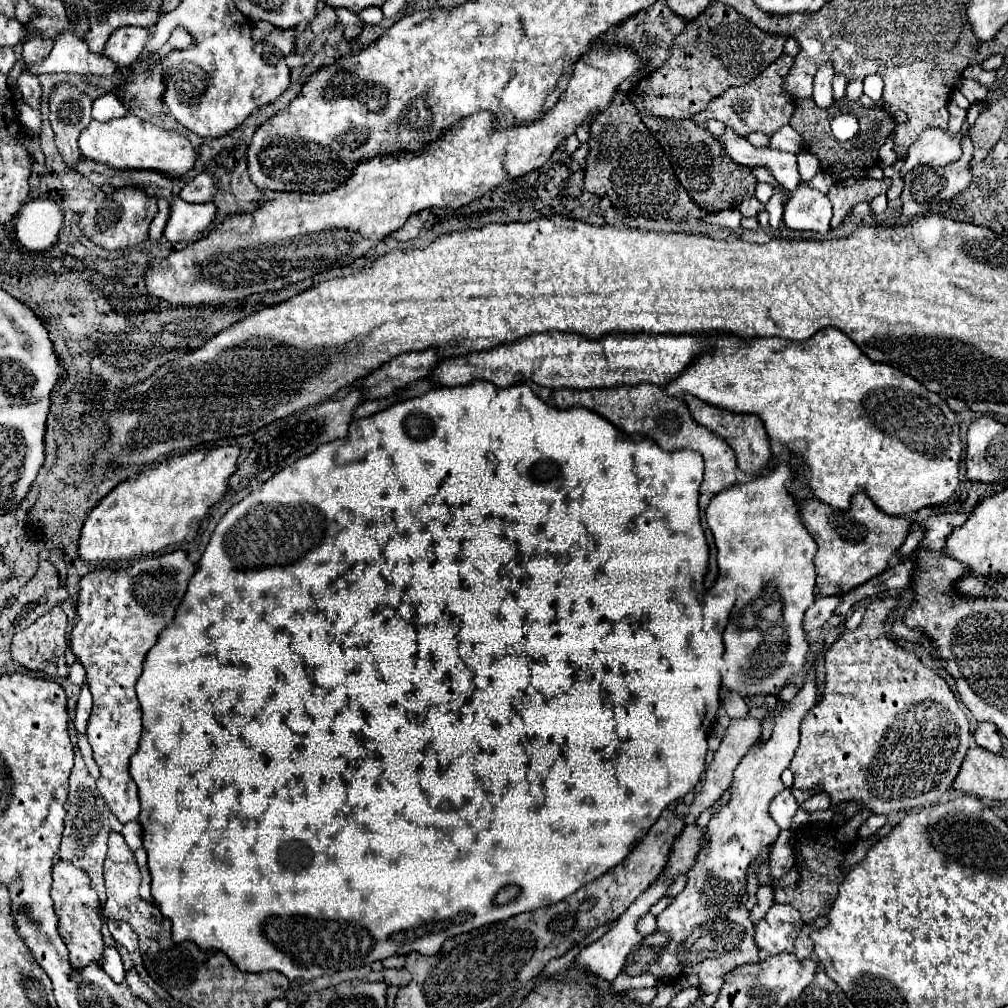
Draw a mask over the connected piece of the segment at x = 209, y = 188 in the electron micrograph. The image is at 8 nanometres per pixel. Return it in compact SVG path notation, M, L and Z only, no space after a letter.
M200 173L196 179L192 179L188 185L182 187L180 197L188 203L206 203L212 201L216 193L216 185L208 173Z

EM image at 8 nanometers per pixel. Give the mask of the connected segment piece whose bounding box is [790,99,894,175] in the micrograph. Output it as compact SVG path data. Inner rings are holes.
M812 99L796 103L796 111L794 111L792 119L790 119L790 125L792 125L792 129L796 129L802 135L806 151L818 157L820 169L824 173L828 173L828 175L836 175L846 167L862 167L862 169L874 167L878 163L878 149L884 145L884 141L888 139L888 135L894 129L894 123L892 123L890 115L882 107L866 109L858 101L834 101L832 107L820 109ZM838 113L852 113L860 121L860 131L852 137L852 141L840 143L830 133L830 123Z

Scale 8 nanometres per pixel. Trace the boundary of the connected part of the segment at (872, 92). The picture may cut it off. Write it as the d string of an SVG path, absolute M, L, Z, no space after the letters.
M872 75L872 77L864 79L864 95L868 95L874 103L880 101L880 97L882 97L882 79L878 79L878 75Z

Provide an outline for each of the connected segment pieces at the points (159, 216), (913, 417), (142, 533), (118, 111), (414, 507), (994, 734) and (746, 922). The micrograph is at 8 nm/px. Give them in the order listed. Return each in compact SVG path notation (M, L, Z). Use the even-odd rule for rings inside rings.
M158 201L158 213L156 213L156 217L152 219L152 225L150 225L150 239L162 237L166 219L168 219L168 201Z
M826 327L818 333L814 333L810 339L806 341L790 341L790 339L780 339L780 337L758 337L758 339L742 339L736 337L732 333L708 333L706 335L706 347L694 357L694 361L680 373L676 375L676 379L672 379L670 383L662 385L662 389L672 395L672 397L684 397L684 395L694 395L706 403L712 403L720 409L732 411L732 413L754 413L762 419L766 433L770 439L780 441L782 445L786 445L792 453L802 453L806 467L810 469L810 491L816 499L820 499L822 503L834 505L836 509L848 509L850 507L850 497L856 493L866 493L878 509L882 509L888 515L906 515L906 513L914 513L922 507L934 507L934 505L942 505L946 503L960 487L960 457L962 457L962 439L960 439L960 427L956 421L956 415L950 411L950 407L946 405L944 397L940 397L938 393L930 393L928 389L924 389L922 383L918 383L916 379L904 375L902 371L884 365L884 363L876 363L870 361L840 329L834 327Z
M216 447L210 451L198 449L186 455L174 455L162 461L154 469L146 469L144 473L120 483L112 489L86 517L82 535L80 535L80 549L78 555L82 561L98 563L98 561L130 561L142 555L150 555L156 551L166 549L168 545L192 541L200 527L202 517L208 513L210 505L218 503L224 493L228 491L228 477L236 471L240 449L238 447Z
M104 93L102 97L94 99L92 105L92 119L96 121L112 121L118 117L124 117L128 111L124 109L124 105L118 101L118 97L114 93Z
M474 381L474 383L470 383L470 385L466 385L466 387L454 387L454 389L446 389L446 387L442 387L442 389L432 389L432 391L428 391L428 393L424 393L424 395L420 395L420 397L414 397L414 399L406 399L406 401L400 401L400 403L394 403L394 405L392 405L392 407L388 407L388 409L384 409L384 411L380 411L380 413L374 413L374 415L372 415L372 419L370 419L370 421L372 421L372 423L370 423L370 425L372 425L372 439L370 439L370 431L366 431L366 429L362 429L362 427L360 427L360 423L358 423L358 421L354 421L354 423L352 423L352 425L350 425L350 433L348 433L348 437L346 437L346 439L338 439L338 441L334 441L334 443L326 443L326 445L322 445L322 447L318 447L318 449L316 449L316 451L312 451L312 453L310 453L310 455L304 455L304 457L302 457L302 459L298 459L298 461L296 461L296 463L292 463L292 465L290 465L290 467L284 467L284 469L282 469L282 471L278 471L278 473L276 473L276 475L274 475L274 477L272 477L272 479L270 479L270 481L266 481L266 483L260 483L260 485L258 485L258 487L256 487L256 489L254 489L254 491L252 491L252 493L250 493L250 495L248 495L248 497L244 497L244 499L242 499L242 501L240 501L240 503L236 503L236 505L234 505L234 507L232 507L232 509L230 509L230 511L228 511L228 513L226 513L226 515L224 515L224 517L222 517L222 519L220 519L220 521L218 521L218 525L216 525L216 529L214 529L214 533L212 533L212 537L210 537L210 541L208 541L208 545L206 545L206 551L204 551L204 553L202 553L202 557L200 557L200 561L198 561L198 569L196 569L196 575L194 575L194 577L192 577L192 579L190 579L190 583L188 583L188 591L186 591L186 595L184 595L184 599L182 599L182 603L180 603L180 605L178 605L178 611L176 611L176 617L174 617L174 623L170 623L170 625L168 625L168 627L166 627L166 629L164 629L164 631L162 631L162 635L160 635L160 637L158 637L158 643L156 643L156 645L154 645L154 647L152 647L152 649L150 649L150 651L148 651L148 655L146 655L146 659L144 659L144 671L142 671L142 675L140 675L140 679L138 679L138 683L136 683L136 693L138 693L138 703L140 703L140 707L142 707L142 727L144 727L144 729L142 729L142 737L140 737L140 743L138 743L138 751L136 751L136 753L134 753L134 755L132 755L132 759L130 759L130 775L132 775L132 779L134 779L134 781L136 781L136 785L138 785L138 795L140 795L140 803L142 803L142 811L140 811L140 825L142 825L142 843L144 843L144 849L146 849L146 853L148 853L148 869L150 869L150 875L152 875L152 897L154 897L154 901L156 901L156 905L158 905L158 907L160 907L160 911L162 911L162 915L164 915L164 917L168 917L168 919L170 919L170 921L172 921L172 939L174 939L174 941L194 941L194 943L196 943L196 945L198 945L198 947L200 947L200 949L218 949L218 951L222 951L222 953L226 953L226 955L228 955L228 957L230 957L230 959L234 959L234 963L236 963L236 965L238 965L238 967L240 967L240 969L244 969L244 971L272 971L272 969L274 969L274 971L280 971L280 973L284 973L284 975L286 975L286 977L288 977L288 979L296 979L296 977L304 977L304 979L306 979L306 981L312 981L312 979L316 979L316 977L322 977L322 975L332 975L332 973L336 973L336 971L344 971L344 969L354 969L354 967L362 967L362 965L372 965L372 963L374 963L374 961L382 961L382 959L386 959L386 957L390 957L390 955L394 955L394 953L410 953L410 951L418 951L418 953L422 953L422 955L434 955L434 953L438 953L438 949L440 949L440 945L442 945L442 943L444 943L444 939L446 939L446 937L454 937L454 935L460 935L460 933L468 933L468 931L472 931L472 929L478 929L478 927L482 927L482 925L488 925L488 923L494 923L494 921L504 921L504 919L508 919L508 917L514 917L514 915L518 915L518 913L526 913L526 911L532 911L532 909L540 909L540 907L548 907L548 905L554 905L554 903L558 903L558 901L562 901L562 899L566 899L566 897L568 897L568 895L572 895L572 893L574 893L574 891L578 891L578 889L580 889L580 887L582 887L582 885L586 885L586 883L590 883L590 881L594 881L594 879L598 879L598 877L602 877L602 875L604 875L604 873L606 873L606 871L610 871L610 869L612 869L612 867L616 867L616 865L618 865L618 863L622 863L622 859L626 859L626 855L628 855L628 853L630 853L630 851L632 851L632 847L634 847L634 845L636 845L636 843L638 843L638 841L640 841L640 839L644 839L644 837L646 837L646 833L648 833L648 831L650 831L650 827L652 827L652 825L654 825L654 823L656 823L656 821L658 821L658 817L660 817L660 813L662 813L662 811L664 811L664 809L666 809L666 807L668 807L668 805L670 805L670 803L672 803L672 801L678 801L678 799L682 799L682 797L684 797L684 795L686 795L686 793L688 793L688 791L692 791L692 789L694 789L694 787L696 787L696 783L698 783L698 781L700 781L700 775L702 775L702 771L704 771L704 757L706 757L706 749L708 749L708 747L706 747L706 735L708 735L708 733L709 733L709 732L710 732L710 731L711 731L711 730L712 730L712 729L713 729L713 727L714 727L714 726L715 726L715 725L716 725L716 720L715 720L715 719L716 719L716 711L718 711L718 705L720 705L720 701L718 701L718 691L720 691L720 659L722 659L722 653L724 653L724 644L723 644L723 639L722 639L722 636L723 636L723 632L724 632L724 625L727 625L727 624L728 624L728 621L729 621L729 620L730 620L730 613L731 613L731 612L732 612L732 609L733 609L733 608L734 608L734 603L736 603L736 595L734 595L734 593L732 593L732 589L730 589L730 587L714 587L714 585L713 585L713 586L711 586L711 587L709 587L709 588L706 588L706 587L705 587L705 586L704 586L704 585L702 585L702 581L704 581L704 573L706 573L706 567L708 567L708 545L706 545L706 537L704 537L704 531L702 531L702 525L700 525L700 513L698 513L698 497L700 497L700 493L698 493L698 487L700 487L700 483L702 483L702 473L704 473L704 459L702 459L702 455L698 455L698 453L696 453L696 451L686 451L686 449L682 449L682 451L672 451L672 453L670 453L670 451L662 451L662 449L660 449L660 447L658 447L658 445L656 445L656 443L654 443L654 441L652 441L652 439L646 439L646 437L640 437L640 435L626 435L626 433L622 433L622 431L618 431L618 427L614 427L614 425L612 425L612 423L610 423L610 421L606 421L606 419L602 419L602 417L600 417L600 415L594 415L594 411L586 411L586 409L582 409L582 407L572 407L572 409L558 409L558 407L550 407L550 405L546 405L546 403L544 403L544 401L542 401L542 399L540 399L540 397L536 397L536 395L534 395L534 393L532 393L532 389L530 389L530 387L528 387L528 385L524 385L524 383L522 383L522 385L514 385L514 387L508 387L508 389L498 389L498 387L496 387L496 385L492 385L492 383L488 383L488 381ZM350 445L356 445L356 447L362 447L362 449L360 449L360 451L364 451L364 457L362 457L362 459L358 459L358 457L356 457L356 459L346 459L346 447L350 447ZM510 887L512 887L512 889L514 889L514 893L516 893L516 895L514 895L514 893L512 893L512 895L510 895L510 897L508 897L508 899L504 899L504 891L510 891ZM366 931L368 931L368 935L370 935L370 937L372 937L372 939L374 939L374 943L372 943L372 949L370 949L370 953L368 953L368 947L366 947Z
M978 721L976 725L974 725L974 741L976 741L976 745L980 745L980 747L984 747L984 749L988 749L988 751L994 751L994 753L998 753L1000 749L1002 749L1002 741L1000 741L1000 733L998 733L998 729L994 727L994 723L990 723L990 721Z
M808 675L806 683L798 691L798 695L790 701L790 705L776 719L772 737L768 741L758 739L758 743L754 747L750 747L748 755L742 757L742 761L738 763L738 767L734 771L734 779L730 783L730 789L732 789L730 799L726 803L718 805L716 811L712 813L712 817L706 825L704 837L702 837L702 849L696 857L696 863L686 873L686 887L656 917L656 933L666 935L668 943L658 945L658 947L638 945L634 951L630 951L628 963L622 969L626 975L644 975L646 973L646 975L656 977L658 981L668 981L668 979L674 979L680 975L698 975L698 979L700 979L698 991L700 993L718 993L718 989L722 987L722 977L728 971L732 971L734 967L744 965L744 963L760 963L760 953L754 943L754 923L750 921L750 911L744 905L744 901L748 899L746 871L748 871L750 863L756 861L760 851L770 847L780 833L780 827L774 823L774 819L770 819L768 805L784 789L780 775L784 769L790 767L790 761L796 753L798 737L800 737L800 721L814 705L816 705L816 683Z

